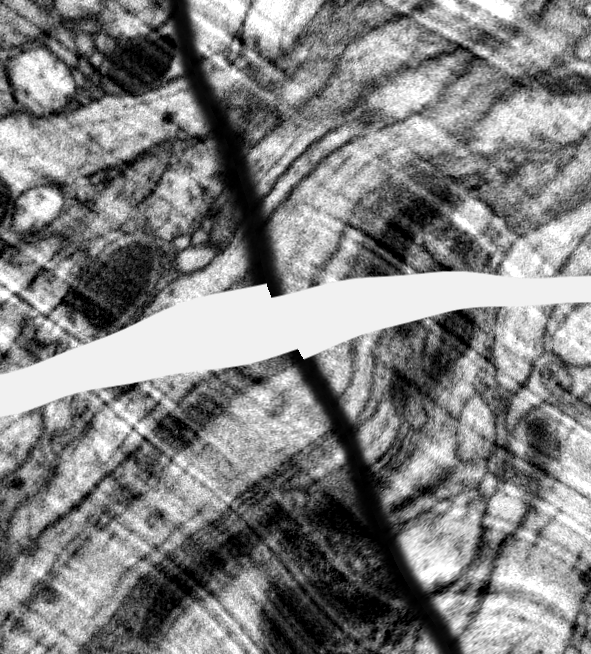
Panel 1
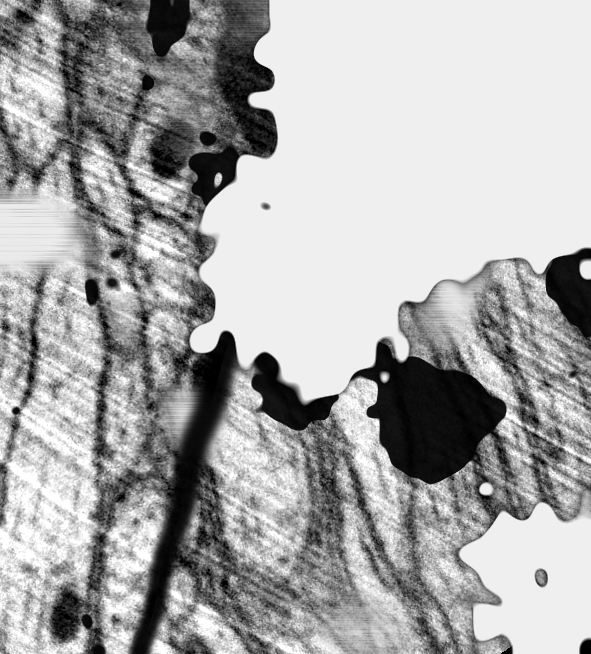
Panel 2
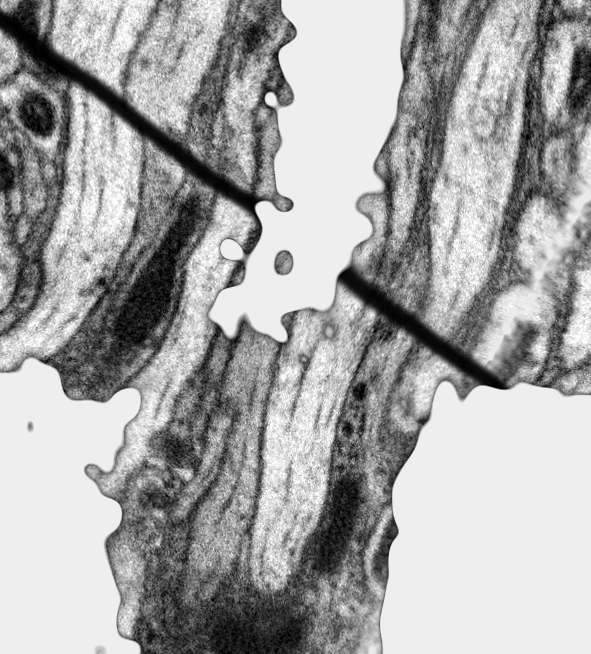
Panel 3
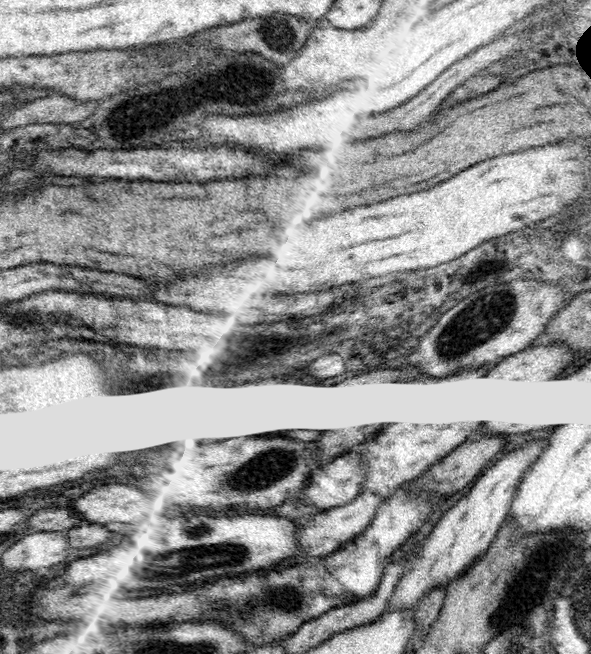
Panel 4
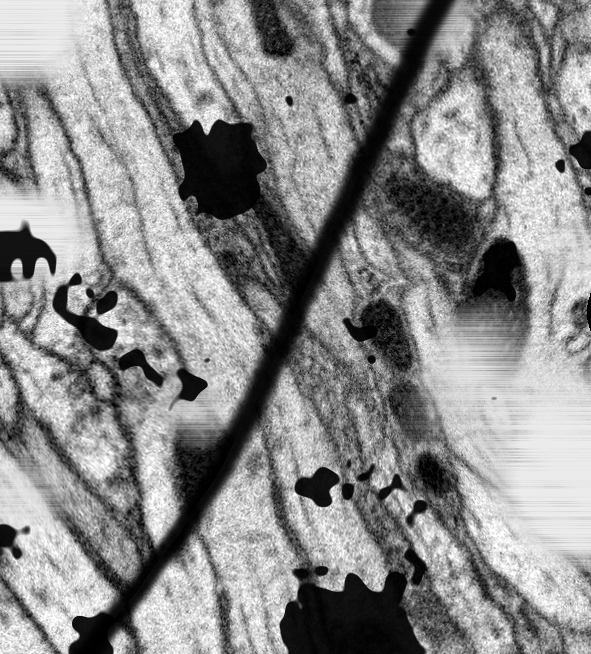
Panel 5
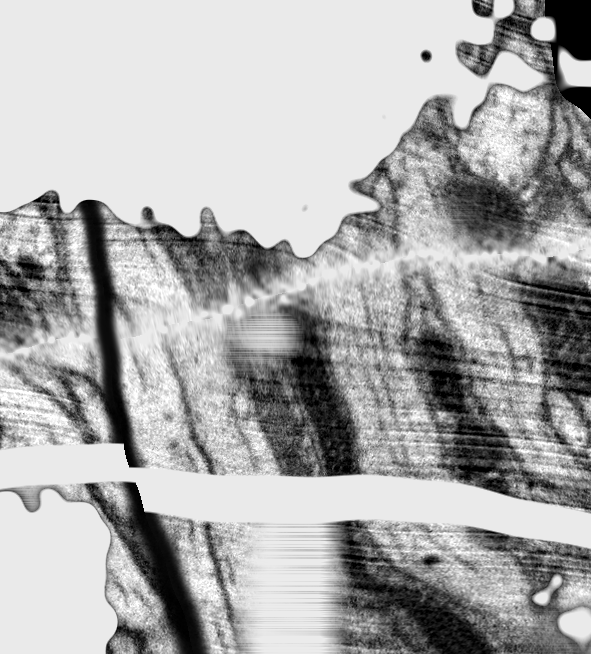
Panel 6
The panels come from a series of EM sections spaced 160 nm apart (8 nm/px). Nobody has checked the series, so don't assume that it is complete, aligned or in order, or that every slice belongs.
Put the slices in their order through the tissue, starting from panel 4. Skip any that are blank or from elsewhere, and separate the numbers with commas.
4, 3, 2, 6, 5, 1

